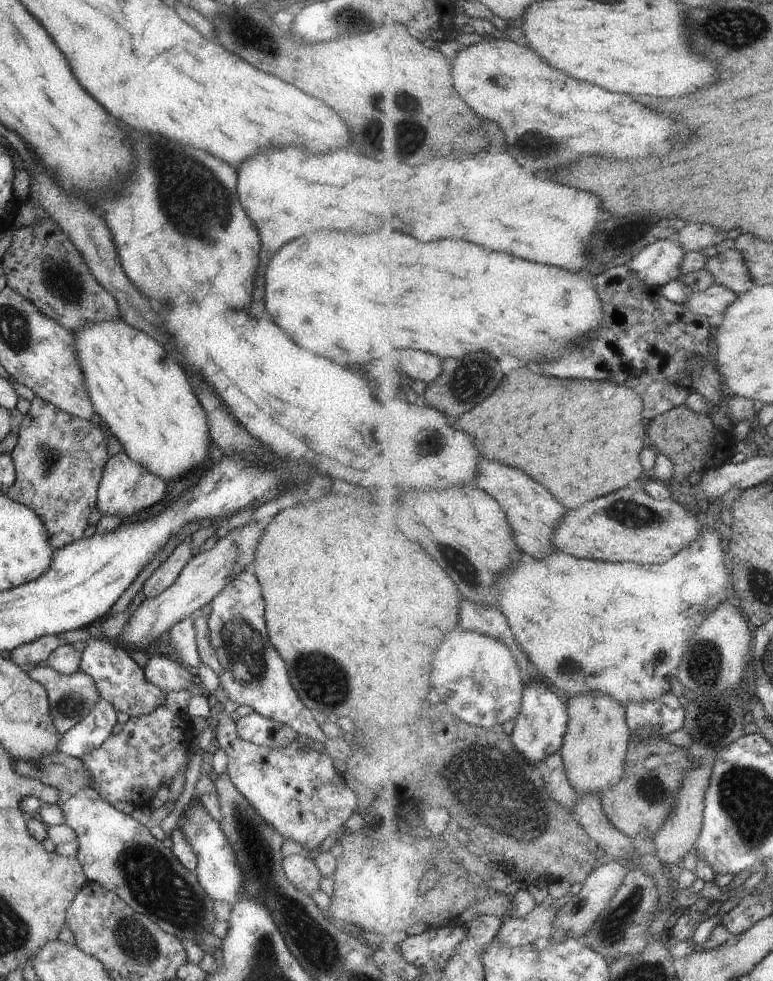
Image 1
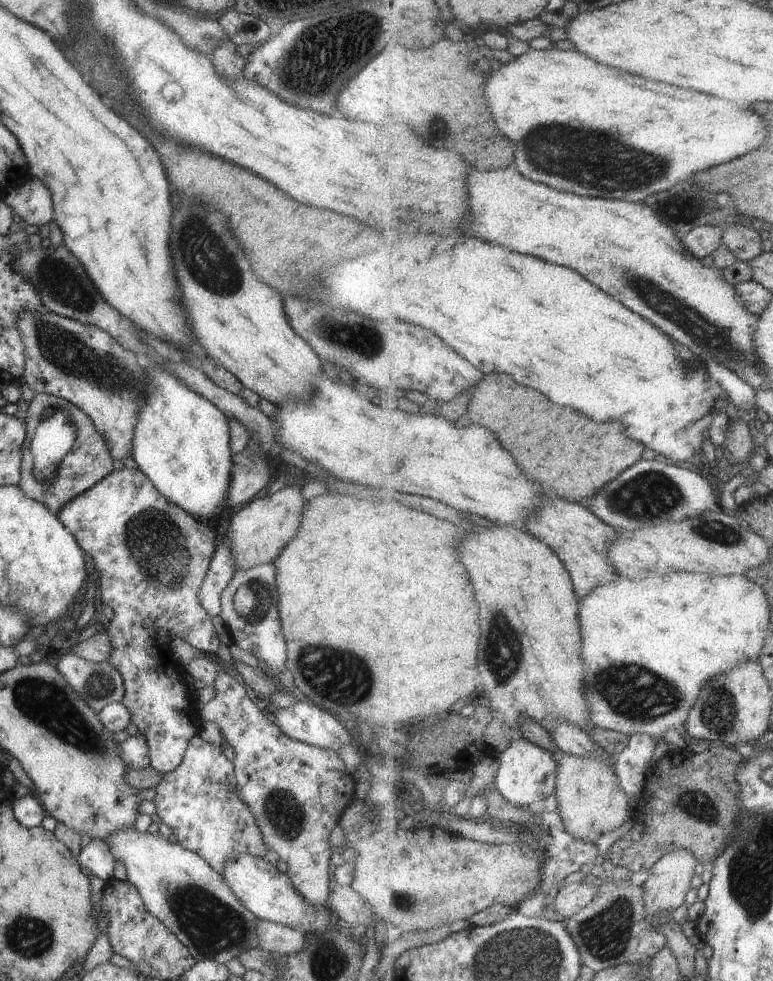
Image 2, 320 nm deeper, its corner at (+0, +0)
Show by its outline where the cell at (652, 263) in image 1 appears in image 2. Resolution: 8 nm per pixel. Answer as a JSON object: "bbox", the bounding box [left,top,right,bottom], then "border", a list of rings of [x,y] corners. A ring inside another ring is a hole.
{"bbox":[681,225,724,260],"border":[[[703,225],[691,230],[681,238],[687,250],[699,260],[717,252],[722,244],[724,230],[722,227]]]}

